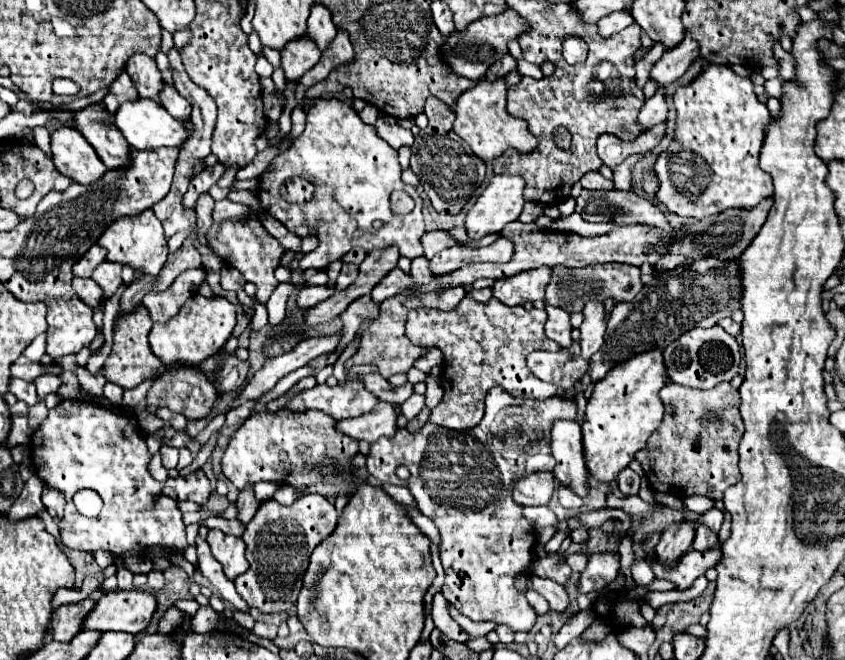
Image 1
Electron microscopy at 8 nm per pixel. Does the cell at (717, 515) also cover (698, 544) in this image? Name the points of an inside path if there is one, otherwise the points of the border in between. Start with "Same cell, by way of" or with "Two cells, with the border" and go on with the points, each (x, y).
Two cells, with the border (695, 530), (699, 526), (705, 525), (711, 528), (714, 532), (718, 533)

